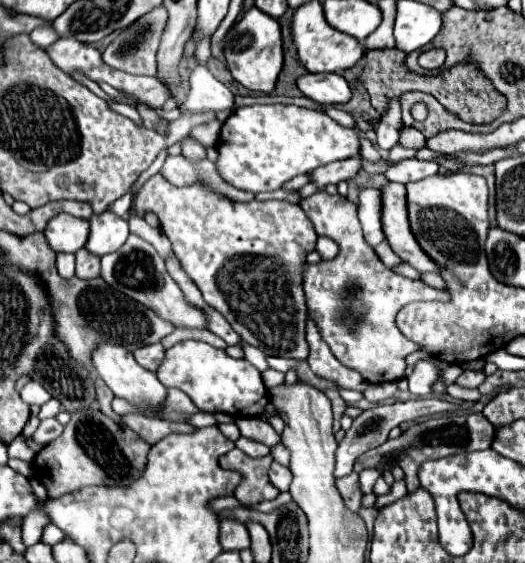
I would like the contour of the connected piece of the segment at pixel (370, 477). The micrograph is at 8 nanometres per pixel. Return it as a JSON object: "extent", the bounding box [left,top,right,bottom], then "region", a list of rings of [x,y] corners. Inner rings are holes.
{"extent":[360,468,382,494],"region":[[[364,468],[364,470],[360,472],[362,492],[364,492],[364,494],[372,492],[372,488],[374,488],[374,484],[376,484],[378,478],[382,478],[382,470],[378,470],[378,468]]]}

